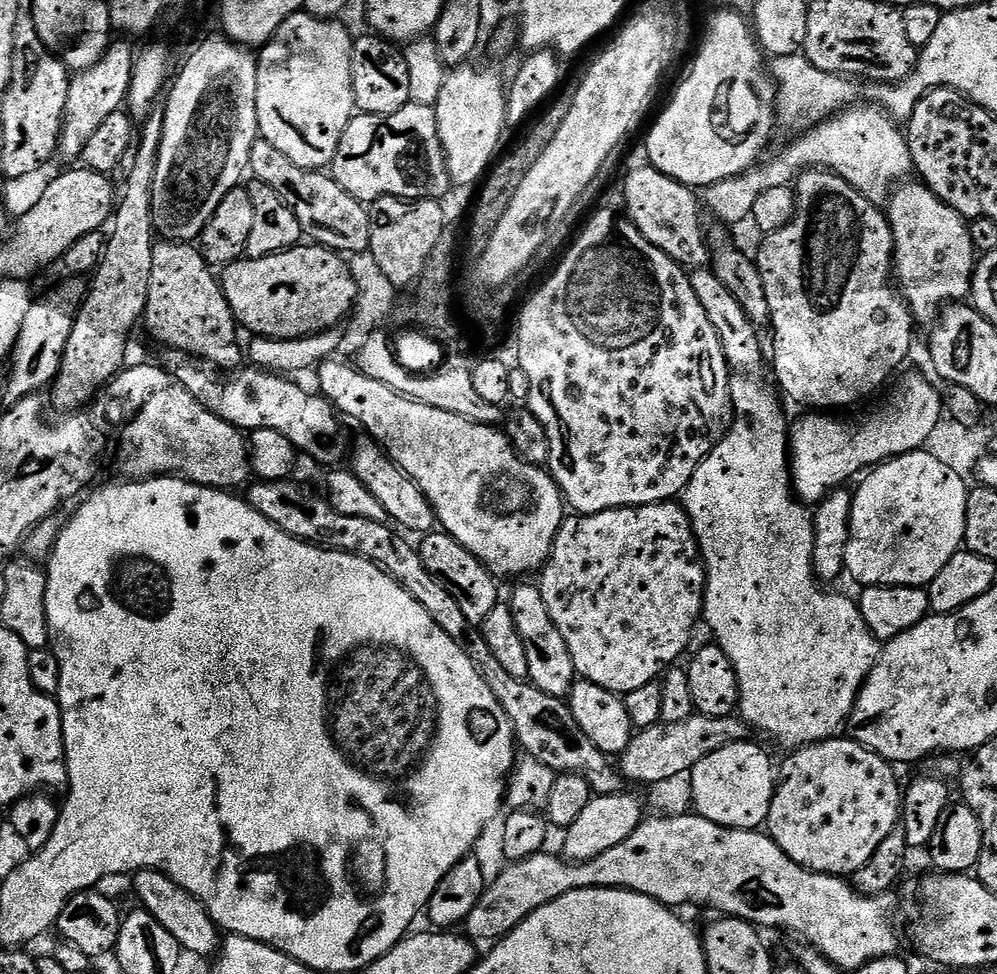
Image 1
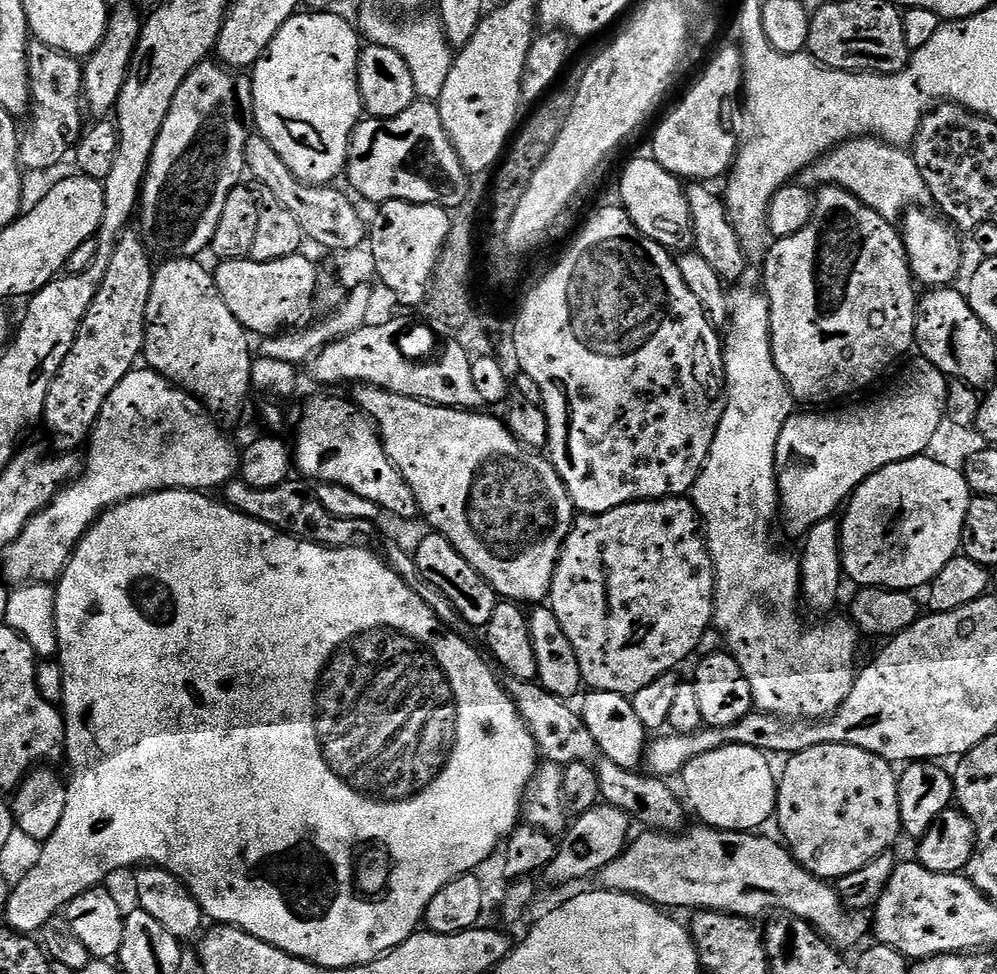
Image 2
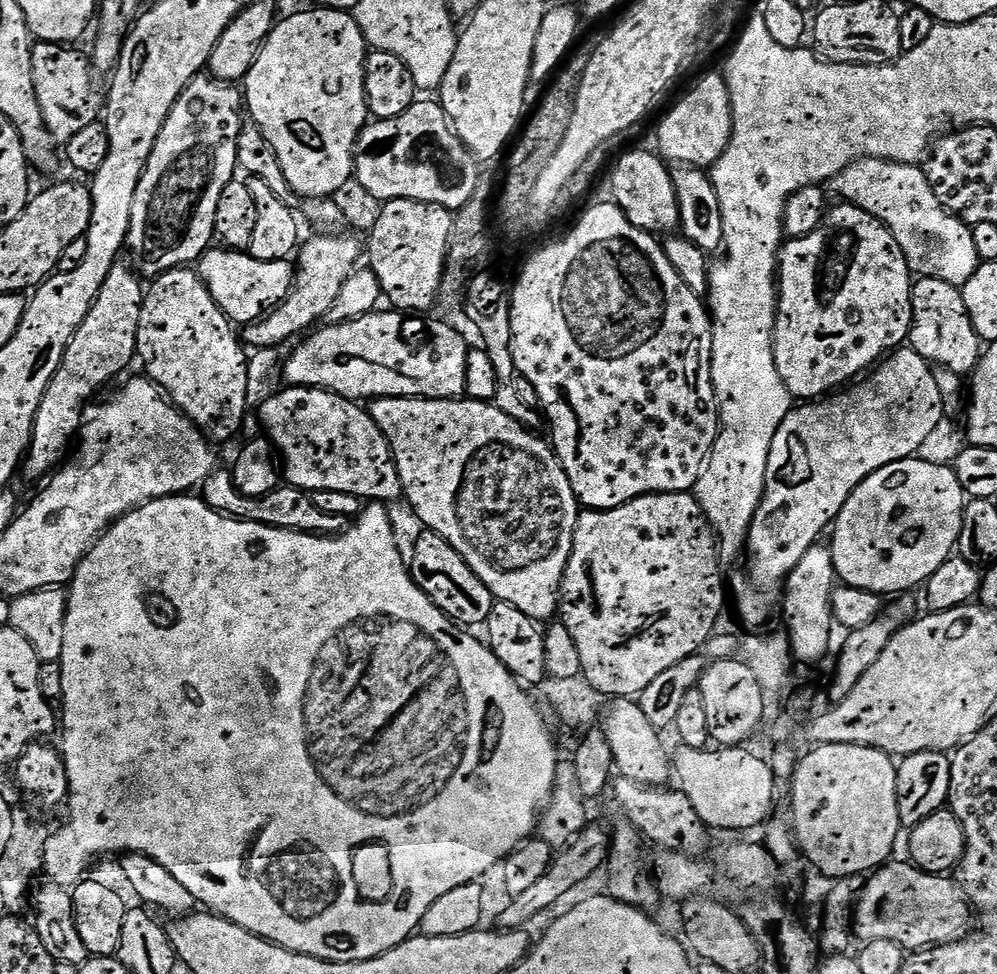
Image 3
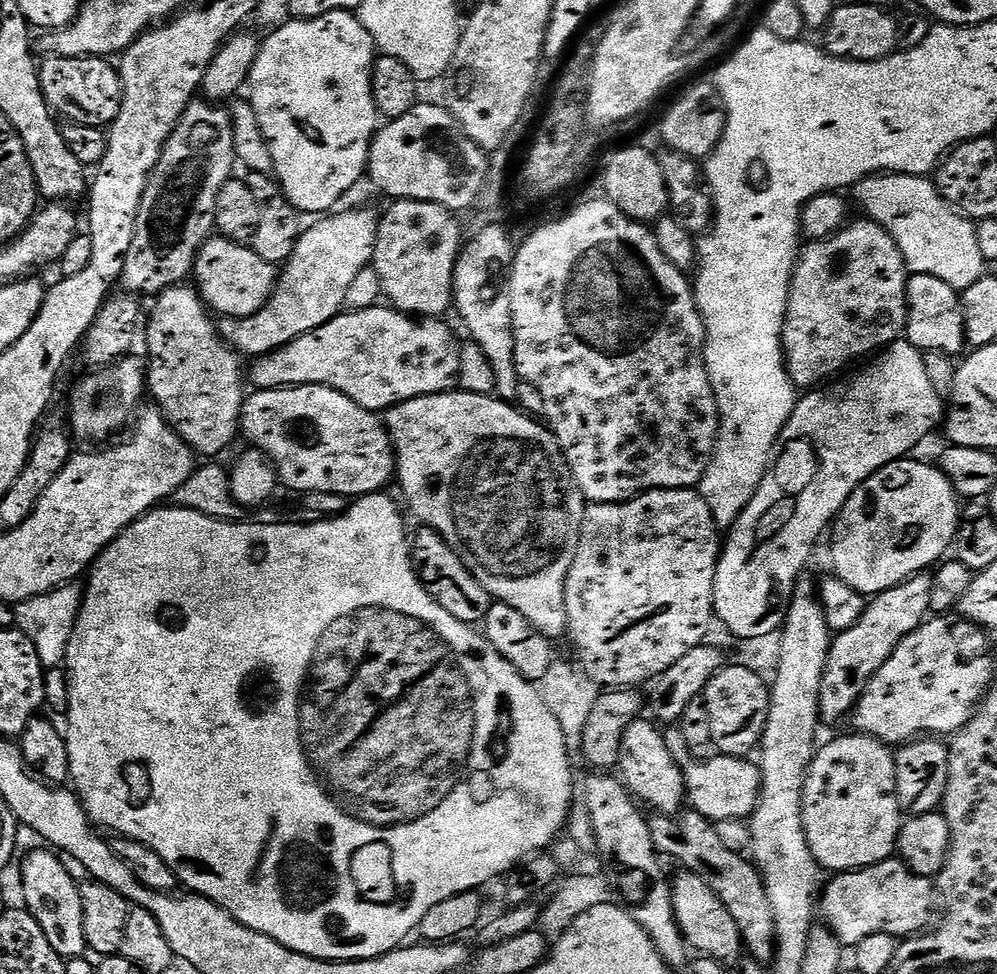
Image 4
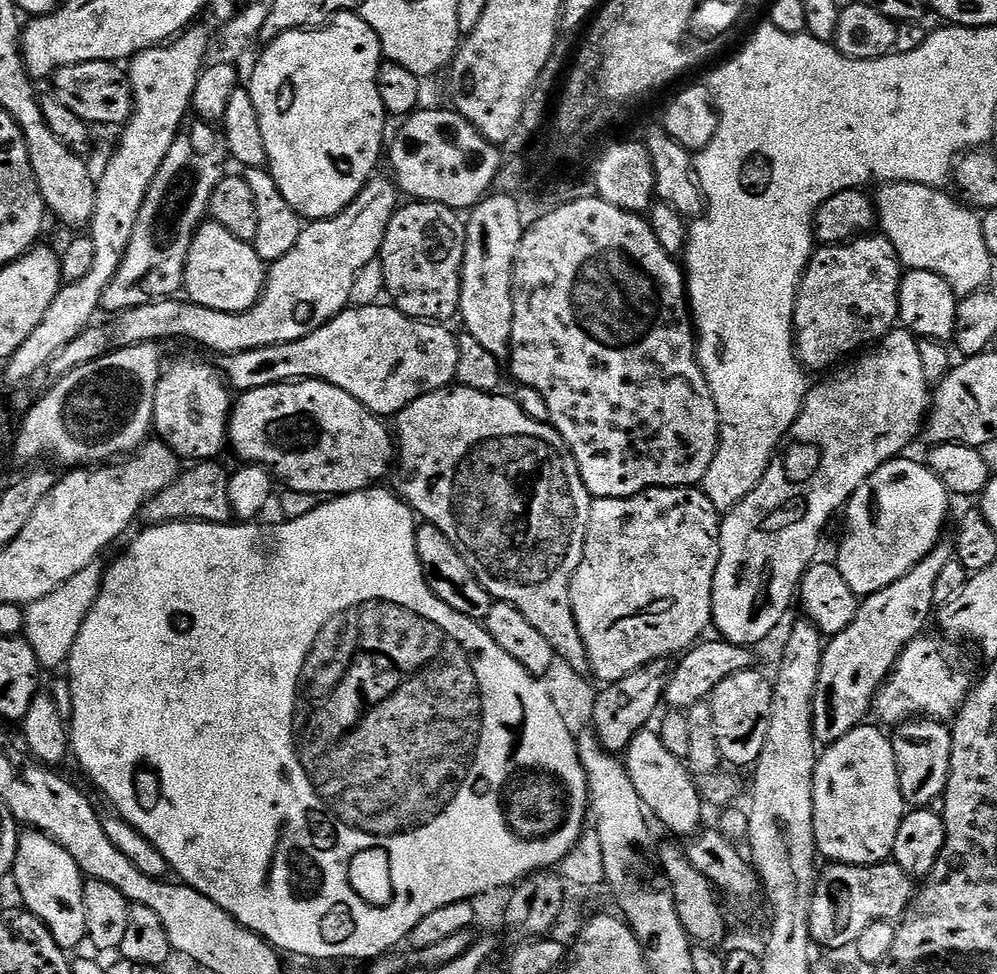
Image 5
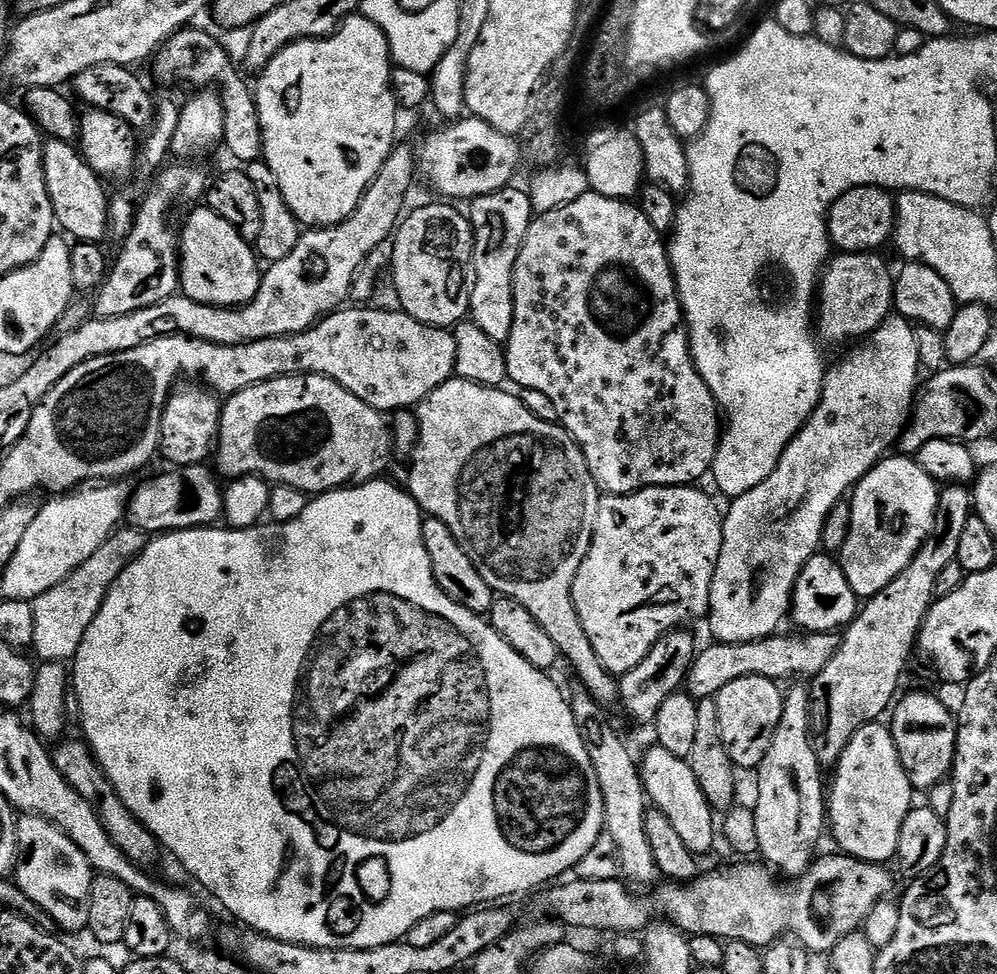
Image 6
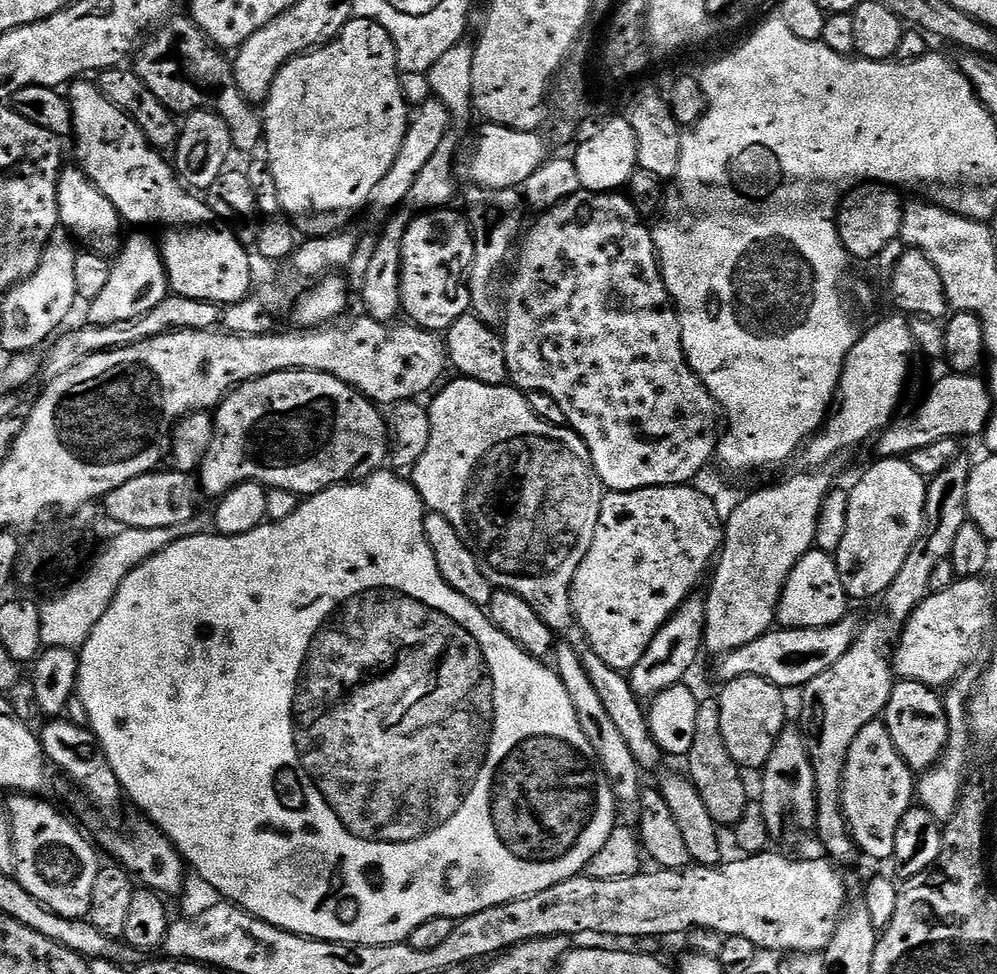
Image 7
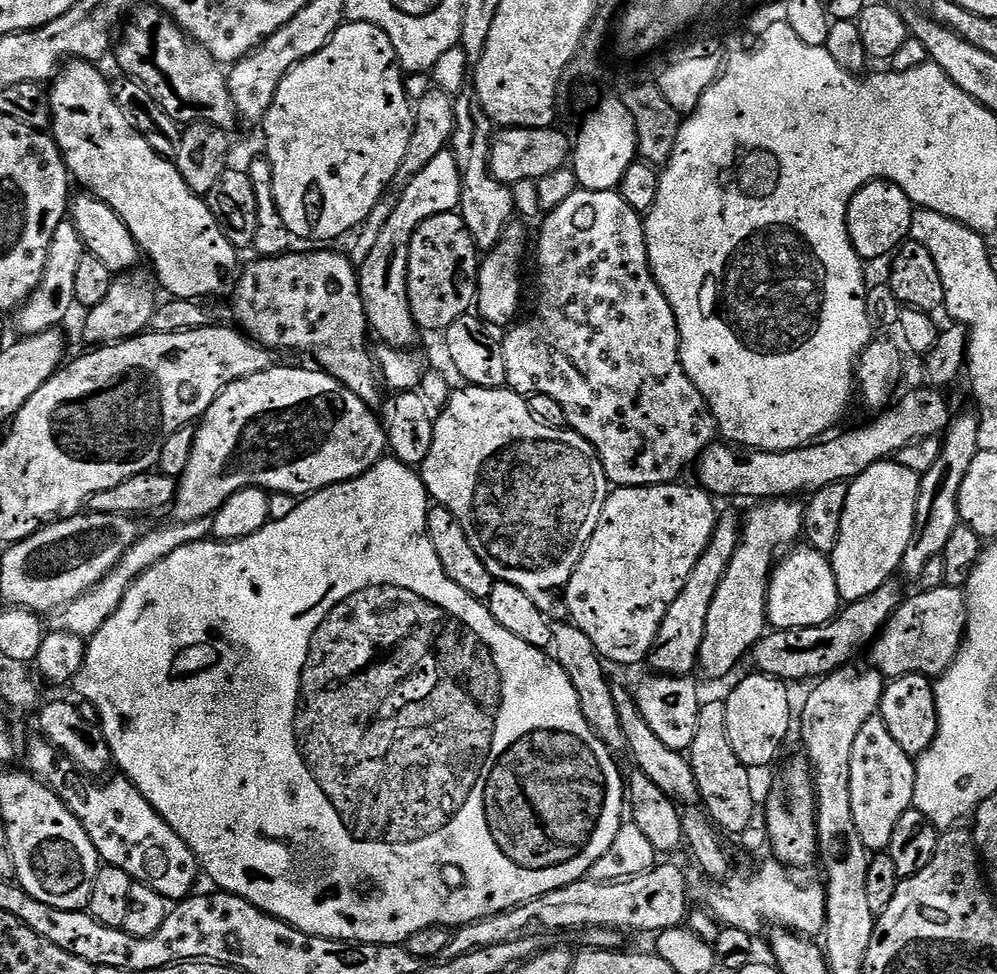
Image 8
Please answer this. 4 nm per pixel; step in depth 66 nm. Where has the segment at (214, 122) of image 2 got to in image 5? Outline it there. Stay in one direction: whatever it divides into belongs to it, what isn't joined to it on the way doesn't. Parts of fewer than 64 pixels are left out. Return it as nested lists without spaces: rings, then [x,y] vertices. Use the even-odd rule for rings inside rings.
[[[208,122],[189,123],[170,146],[170,154],[162,162],[158,174],[154,174],[154,182],[150,182],[150,190],[142,202],[142,210],[138,214],[138,222],[134,222],[134,234],[130,234],[130,246],[126,246],[126,254],[122,258],[122,266],[118,266],[118,274],[106,286],[102,294],[101,309],[106,313],[119,314],[134,306],[146,306],[155,300],[166,300],[175,297],[184,287],[184,263],[192,245],[194,234],[208,216],[210,194],[214,194],[214,186],[226,174],[224,163],[229,163],[230,148],[220,137],[219,127]]]

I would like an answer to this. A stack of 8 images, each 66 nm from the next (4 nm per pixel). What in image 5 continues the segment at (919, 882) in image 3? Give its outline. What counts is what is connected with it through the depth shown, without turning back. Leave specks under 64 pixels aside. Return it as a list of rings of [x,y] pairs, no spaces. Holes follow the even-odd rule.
[[[894,862],[883,864],[867,864],[866,866],[854,866],[853,864],[829,863],[828,869],[819,873],[816,889],[810,902],[810,934],[817,945],[824,948],[848,948],[851,949],[856,939],[870,926],[879,920],[896,922],[907,913],[908,907],[914,899],[913,877],[906,875]]]

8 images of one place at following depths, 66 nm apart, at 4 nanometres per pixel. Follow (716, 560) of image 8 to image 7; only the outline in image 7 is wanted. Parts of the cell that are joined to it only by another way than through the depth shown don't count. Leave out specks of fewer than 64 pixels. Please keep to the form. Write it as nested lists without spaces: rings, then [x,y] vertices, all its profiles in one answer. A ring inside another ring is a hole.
[[[693,594],[684,600],[676,613],[661,626],[658,634],[654,634],[650,646],[646,646],[646,654],[642,654],[630,670],[632,693],[641,701],[651,701],[662,690],[681,683],[684,675],[695,666],[704,648],[705,603],[705,597],[700,594]]]

